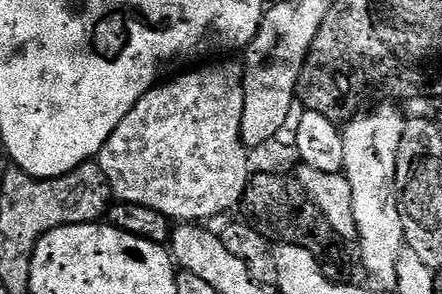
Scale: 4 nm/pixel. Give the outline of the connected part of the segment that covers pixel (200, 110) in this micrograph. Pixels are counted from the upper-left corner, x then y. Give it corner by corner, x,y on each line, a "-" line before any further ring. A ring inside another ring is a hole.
218,63
183,72
151,89
112,131
97,155
96,164
104,171
110,192
119,202
163,213
174,223
206,223
209,217
226,213
233,205
241,206
242,196
252,180
250,161
246,158
248,150
242,144
244,69
241,64
214,64

